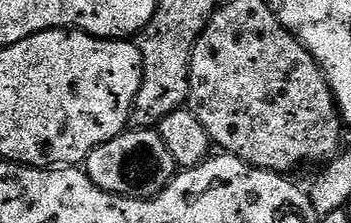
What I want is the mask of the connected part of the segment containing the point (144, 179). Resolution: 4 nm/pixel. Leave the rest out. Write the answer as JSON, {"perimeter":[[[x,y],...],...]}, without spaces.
{"perimeter":[[[128,128],[122,134],[113,136],[113,140],[89,152],[85,169],[97,188],[126,198],[157,196],[177,173],[173,156],[169,156],[169,148],[165,148],[165,140],[161,140],[158,129],[155,128]]]}

